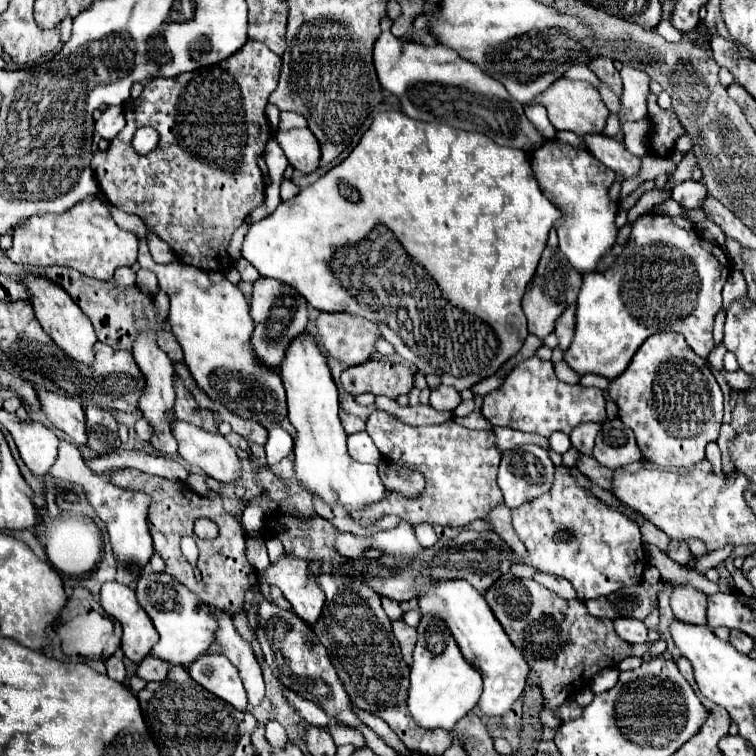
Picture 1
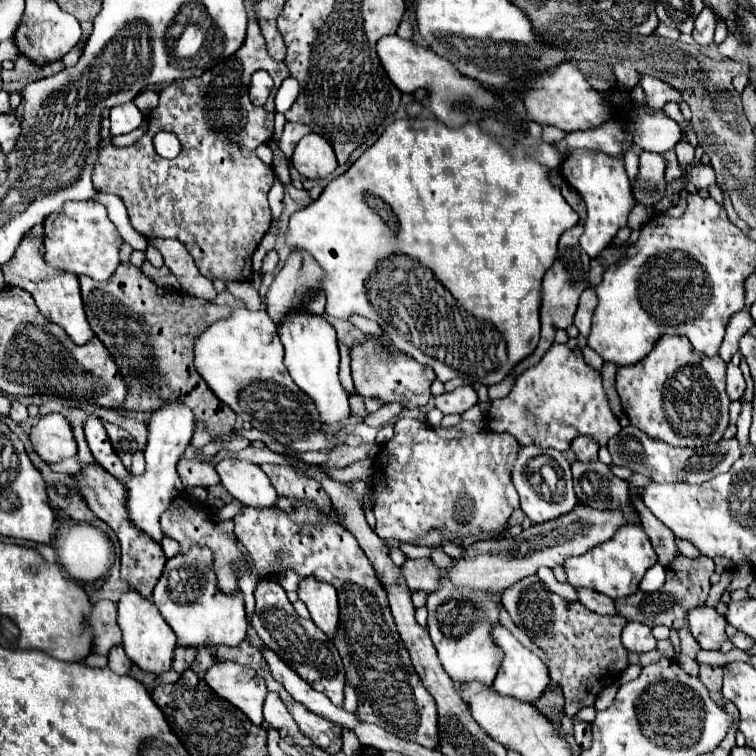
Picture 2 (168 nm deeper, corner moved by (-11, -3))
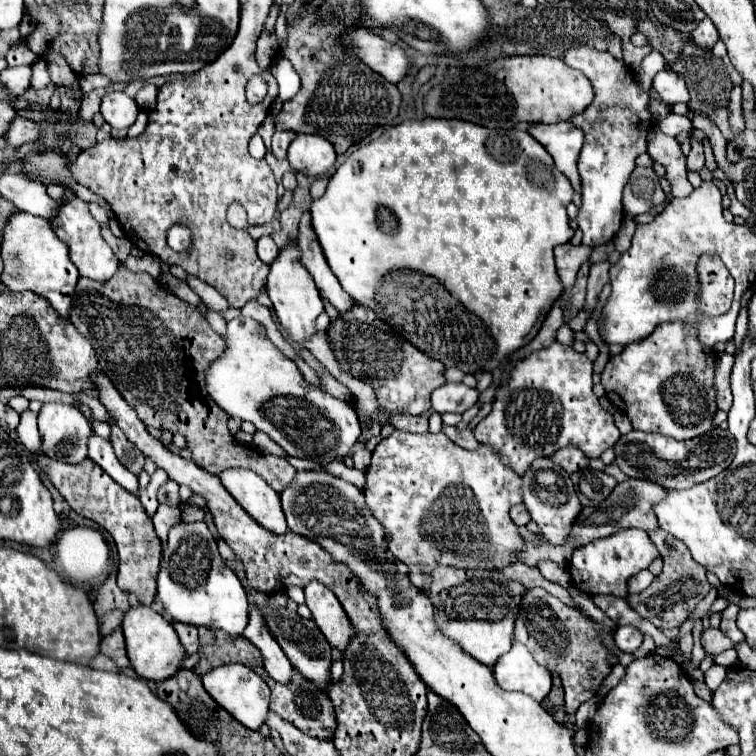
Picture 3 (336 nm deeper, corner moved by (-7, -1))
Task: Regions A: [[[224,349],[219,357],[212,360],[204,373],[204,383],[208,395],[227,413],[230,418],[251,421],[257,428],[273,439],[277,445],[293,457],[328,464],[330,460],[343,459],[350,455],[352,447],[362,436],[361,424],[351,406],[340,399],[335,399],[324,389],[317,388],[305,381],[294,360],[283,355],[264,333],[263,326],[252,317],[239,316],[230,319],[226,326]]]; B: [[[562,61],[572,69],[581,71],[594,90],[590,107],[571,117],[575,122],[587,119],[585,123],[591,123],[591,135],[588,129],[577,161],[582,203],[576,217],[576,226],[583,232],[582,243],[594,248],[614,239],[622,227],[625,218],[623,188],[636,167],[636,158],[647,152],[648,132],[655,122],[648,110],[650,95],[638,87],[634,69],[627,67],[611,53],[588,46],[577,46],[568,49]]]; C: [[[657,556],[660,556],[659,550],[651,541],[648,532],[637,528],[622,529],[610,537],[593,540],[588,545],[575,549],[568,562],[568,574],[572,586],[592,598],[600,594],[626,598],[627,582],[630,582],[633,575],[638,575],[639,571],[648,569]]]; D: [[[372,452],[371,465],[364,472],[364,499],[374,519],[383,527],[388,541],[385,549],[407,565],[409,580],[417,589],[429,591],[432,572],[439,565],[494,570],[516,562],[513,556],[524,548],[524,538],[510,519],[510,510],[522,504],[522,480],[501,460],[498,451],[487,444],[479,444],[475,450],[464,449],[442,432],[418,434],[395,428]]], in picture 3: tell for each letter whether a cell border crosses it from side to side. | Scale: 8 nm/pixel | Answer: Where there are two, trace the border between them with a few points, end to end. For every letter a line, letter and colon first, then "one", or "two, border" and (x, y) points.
A: one
B: one
C: one
D: one

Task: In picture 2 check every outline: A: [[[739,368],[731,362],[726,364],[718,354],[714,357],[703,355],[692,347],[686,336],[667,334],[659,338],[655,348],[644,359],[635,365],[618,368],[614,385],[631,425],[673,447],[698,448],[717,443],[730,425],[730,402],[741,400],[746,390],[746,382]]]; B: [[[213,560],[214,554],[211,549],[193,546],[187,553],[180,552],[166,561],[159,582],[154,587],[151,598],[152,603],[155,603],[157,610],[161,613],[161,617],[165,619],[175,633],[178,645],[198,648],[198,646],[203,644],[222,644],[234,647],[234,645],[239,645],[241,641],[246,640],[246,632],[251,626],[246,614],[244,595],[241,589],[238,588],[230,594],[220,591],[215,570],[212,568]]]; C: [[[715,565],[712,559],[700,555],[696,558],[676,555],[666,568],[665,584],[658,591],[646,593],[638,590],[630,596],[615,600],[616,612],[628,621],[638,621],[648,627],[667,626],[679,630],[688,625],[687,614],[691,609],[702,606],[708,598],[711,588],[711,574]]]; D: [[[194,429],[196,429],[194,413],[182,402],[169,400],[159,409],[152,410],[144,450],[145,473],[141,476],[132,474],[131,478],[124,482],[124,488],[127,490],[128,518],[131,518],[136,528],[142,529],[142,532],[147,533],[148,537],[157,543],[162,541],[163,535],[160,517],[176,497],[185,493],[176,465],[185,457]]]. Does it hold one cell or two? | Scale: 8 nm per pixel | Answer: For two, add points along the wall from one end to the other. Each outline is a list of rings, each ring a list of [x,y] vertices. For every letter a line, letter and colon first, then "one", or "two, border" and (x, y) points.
A: two, border (726, 364), (725, 391), (730, 401)
B: one
C: one
D: one

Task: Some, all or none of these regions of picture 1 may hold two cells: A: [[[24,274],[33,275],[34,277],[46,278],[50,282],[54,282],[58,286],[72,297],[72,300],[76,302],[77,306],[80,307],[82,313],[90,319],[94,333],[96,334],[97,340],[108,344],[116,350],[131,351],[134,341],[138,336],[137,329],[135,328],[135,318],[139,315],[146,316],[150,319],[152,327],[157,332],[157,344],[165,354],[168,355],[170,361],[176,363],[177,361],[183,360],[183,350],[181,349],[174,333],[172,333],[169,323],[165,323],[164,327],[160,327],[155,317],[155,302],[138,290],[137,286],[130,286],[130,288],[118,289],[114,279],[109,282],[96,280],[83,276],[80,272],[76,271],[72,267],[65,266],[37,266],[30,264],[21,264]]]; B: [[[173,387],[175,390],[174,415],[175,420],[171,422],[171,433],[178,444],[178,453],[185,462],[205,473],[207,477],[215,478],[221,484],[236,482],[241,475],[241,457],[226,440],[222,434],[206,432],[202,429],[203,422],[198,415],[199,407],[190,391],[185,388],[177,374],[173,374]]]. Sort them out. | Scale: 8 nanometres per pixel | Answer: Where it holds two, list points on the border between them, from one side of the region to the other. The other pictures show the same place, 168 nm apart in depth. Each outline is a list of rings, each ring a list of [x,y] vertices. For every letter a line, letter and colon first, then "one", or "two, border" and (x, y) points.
A: one
B: two, border (175, 419), (179, 418), (190, 421), (201, 427)

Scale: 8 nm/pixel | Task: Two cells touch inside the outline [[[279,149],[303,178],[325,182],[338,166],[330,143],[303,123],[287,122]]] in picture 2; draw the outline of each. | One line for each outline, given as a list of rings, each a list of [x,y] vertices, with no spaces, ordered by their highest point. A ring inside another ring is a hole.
[[[287,122],[283,129],[283,135],[279,139],[279,149],[285,154],[288,161],[291,160],[295,146],[302,137],[311,132],[311,128],[303,123]]]
[[[314,132],[300,139],[289,162],[303,178],[320,182],[325,182],[338,166],[333,147]]]

